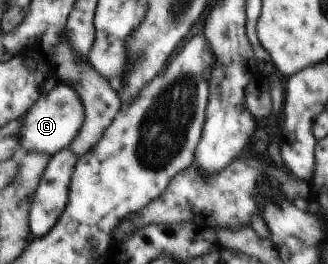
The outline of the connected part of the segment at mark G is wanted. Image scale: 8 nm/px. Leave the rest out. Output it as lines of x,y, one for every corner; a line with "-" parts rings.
58,84
54,90
40,97
24,115
25,120
22,120
24,126
20,130
20,142
23,143
21,153
40,150
52,156
68,149
84,124
84,113
79,94
70,85

